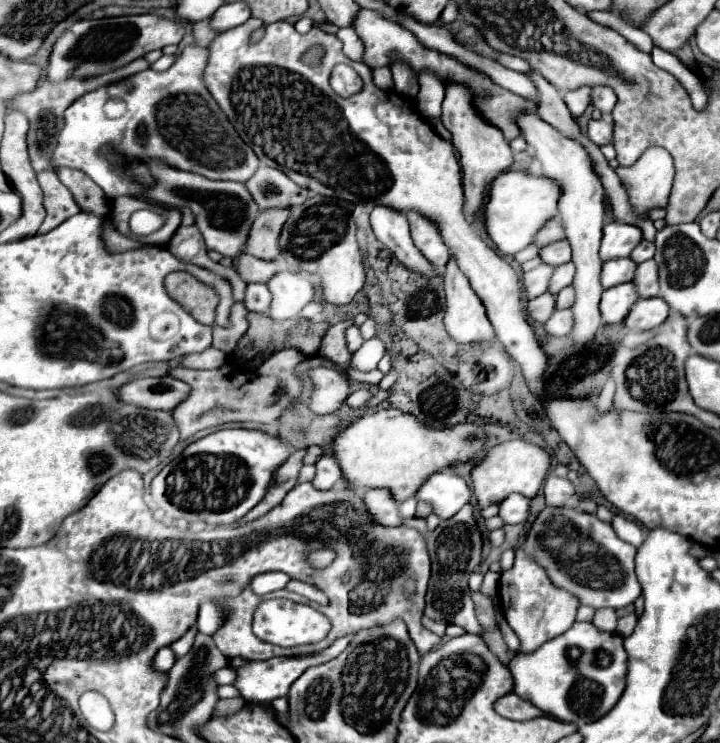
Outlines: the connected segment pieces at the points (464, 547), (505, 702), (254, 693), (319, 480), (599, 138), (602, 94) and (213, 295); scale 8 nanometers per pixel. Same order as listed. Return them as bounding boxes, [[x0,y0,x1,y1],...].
[[425,506,481,634],[495,692,545,720],[233,636,351,704],[311,450,341,490],[587,118,613,146],[591,86,615,116],[165,272,218,324]]

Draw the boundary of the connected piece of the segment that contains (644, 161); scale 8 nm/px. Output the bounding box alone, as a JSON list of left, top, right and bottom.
[617,146,673,220]

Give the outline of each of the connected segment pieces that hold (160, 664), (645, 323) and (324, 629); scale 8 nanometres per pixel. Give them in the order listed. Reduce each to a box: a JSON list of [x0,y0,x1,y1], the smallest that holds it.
[[151,648,175,672],[623,298,669,330],[253,600,331,648]]

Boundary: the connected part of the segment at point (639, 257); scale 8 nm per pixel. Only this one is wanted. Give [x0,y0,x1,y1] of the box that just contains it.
[629,240,655,264]

